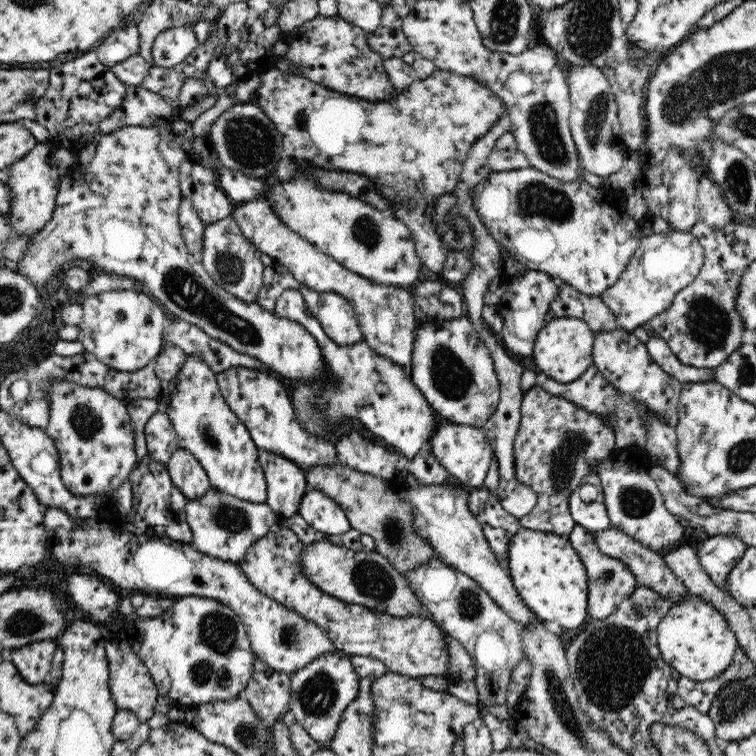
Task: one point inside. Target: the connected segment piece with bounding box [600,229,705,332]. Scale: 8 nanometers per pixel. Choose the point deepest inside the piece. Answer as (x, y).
(664, 264)

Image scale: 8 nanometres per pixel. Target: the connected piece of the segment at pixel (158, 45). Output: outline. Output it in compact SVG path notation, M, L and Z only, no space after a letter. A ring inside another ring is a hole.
M188 25L163 30L153 42L152 52L155 66L171 68L198 46L196 35Z

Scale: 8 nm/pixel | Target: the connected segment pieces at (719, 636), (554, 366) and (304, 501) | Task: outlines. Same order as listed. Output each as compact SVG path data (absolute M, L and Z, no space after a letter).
M700 597L672 605L657 626L657 641L662 659L672 667L675 676L696 682L709 682L723 674L738 648L734 631L724 615Z
M553 317L536 334L532 356L537 370L558 383L568 384L580 378L593 363L595 338L584 320L575 317Z
M315 488L312 491L304 492L296 513L309 526L326 535L340 535L351 530L348 517L340 505Z

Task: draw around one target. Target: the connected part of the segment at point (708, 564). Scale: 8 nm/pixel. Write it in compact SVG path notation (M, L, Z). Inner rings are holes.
M726 534L708 537L696 545L696 554L703 569L718 586L724 588L726 576L748 547L740 538Z

